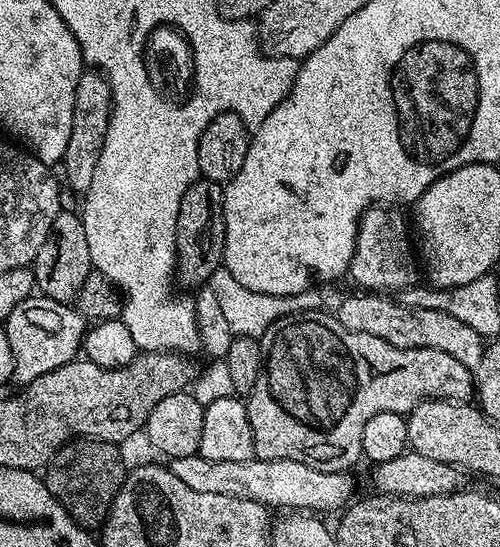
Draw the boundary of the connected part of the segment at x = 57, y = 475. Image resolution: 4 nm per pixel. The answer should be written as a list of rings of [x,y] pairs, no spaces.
[[[90,438],[90,446],[70,446],[70,450],[62,450],[62,454],[58,454],[58,462],[54,462],[54,466],[47,466],[43,473],[44,485],[56,494],[58,502],[67,507],[71,516],[76,517],[76,523],[81,528],[96,530],[103,525],[112,498],[122,486],[124,476],[116,476],[116,463],[120,460],[116,452],[119,451],[111,444],[104,444],[104,450],[102,446],[98,448],[98,439]]]

